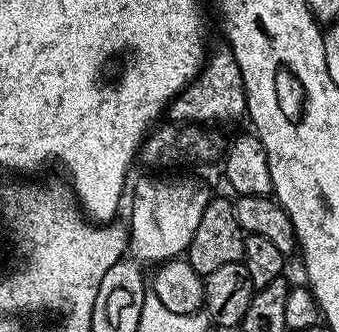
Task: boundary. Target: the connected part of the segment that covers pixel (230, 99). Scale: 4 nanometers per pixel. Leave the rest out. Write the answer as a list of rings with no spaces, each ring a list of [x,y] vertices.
[[[226,43],[211,46],[198,76],[178,97],[172,98],[166,113],[176,123],[212,123],[208,121],[236,121],[245,116],[248,108],[246,87],[242,83],[242,67],[234,59],[234,51]]]

